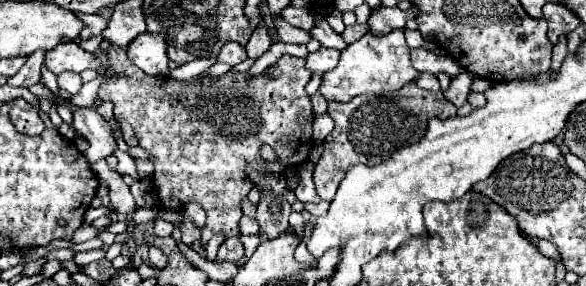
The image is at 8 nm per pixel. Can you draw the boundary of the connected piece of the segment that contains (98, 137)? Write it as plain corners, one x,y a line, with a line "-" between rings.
79,108
73,114
73,126
77,134
85,136
89,140
89,150
85,154
101,154
101,158
107,158
115,154
117,142
113,138
113,132
109,124
91,108

